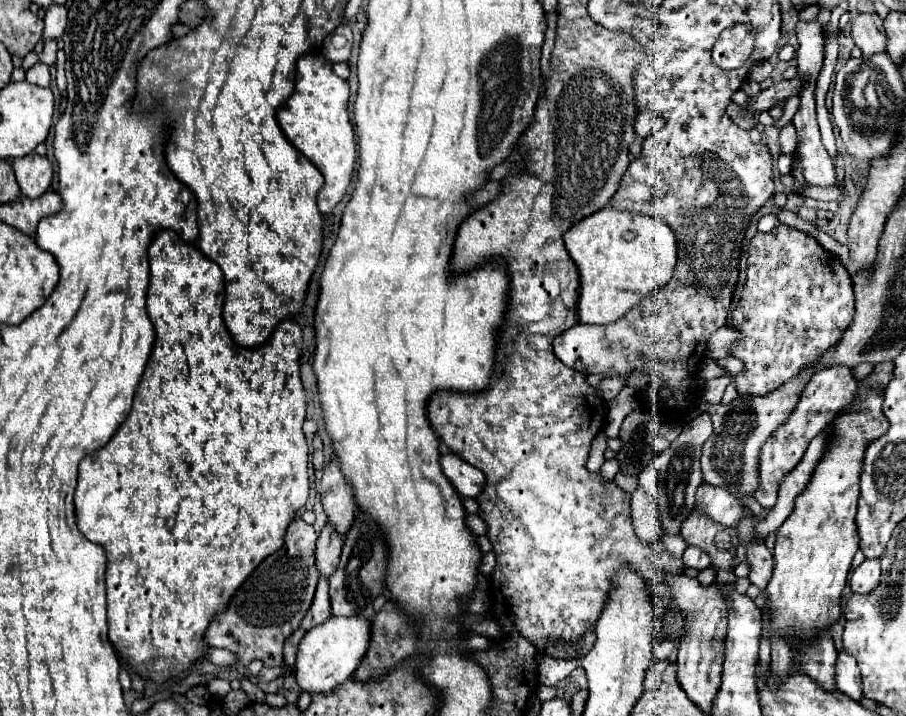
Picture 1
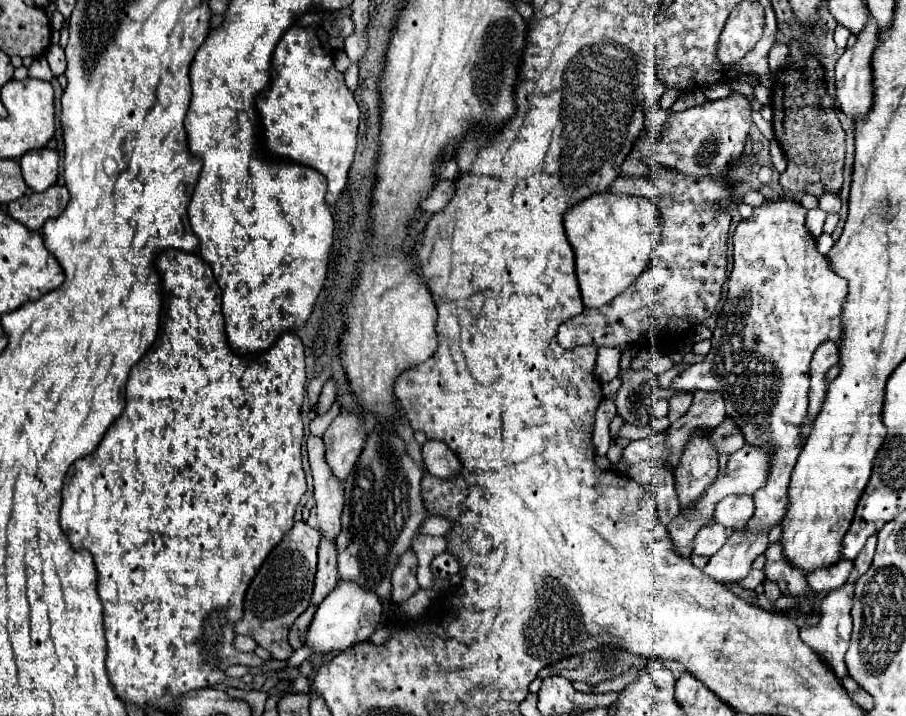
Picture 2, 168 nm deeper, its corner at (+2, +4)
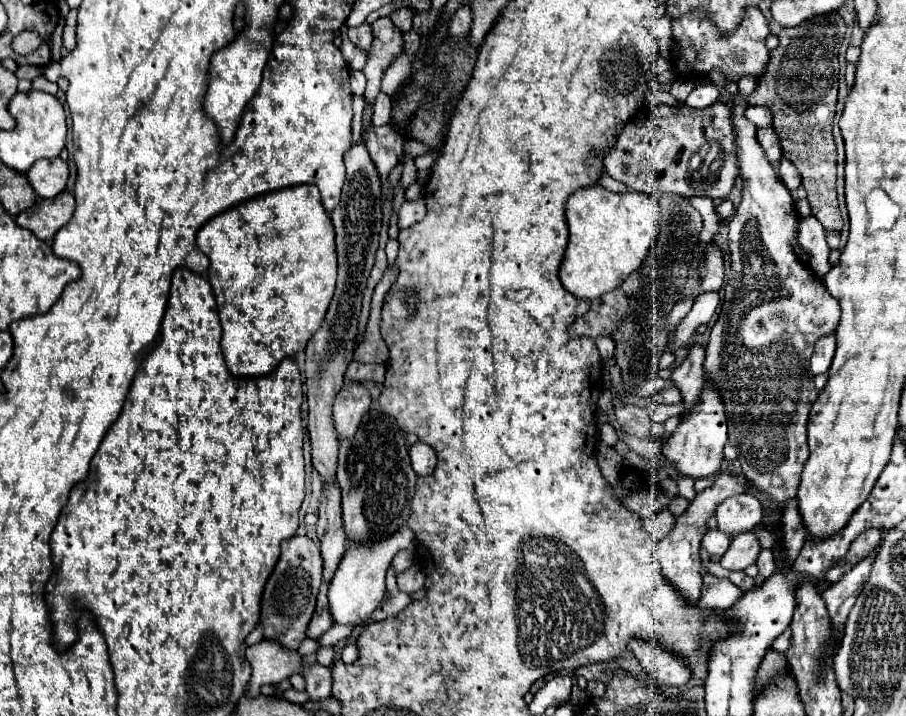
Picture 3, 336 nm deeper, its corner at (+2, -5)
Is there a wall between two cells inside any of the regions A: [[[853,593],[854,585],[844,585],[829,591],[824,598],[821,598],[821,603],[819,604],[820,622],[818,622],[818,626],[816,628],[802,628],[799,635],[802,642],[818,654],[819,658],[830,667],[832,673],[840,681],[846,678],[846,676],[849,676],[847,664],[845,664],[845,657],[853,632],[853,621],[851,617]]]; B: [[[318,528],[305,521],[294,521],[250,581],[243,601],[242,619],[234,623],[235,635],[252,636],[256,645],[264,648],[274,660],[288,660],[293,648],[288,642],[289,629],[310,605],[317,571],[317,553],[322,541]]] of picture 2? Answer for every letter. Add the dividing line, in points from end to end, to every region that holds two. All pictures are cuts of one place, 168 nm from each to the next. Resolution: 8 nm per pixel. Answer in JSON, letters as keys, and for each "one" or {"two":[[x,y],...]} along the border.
{"A":"one","B":"one"}

